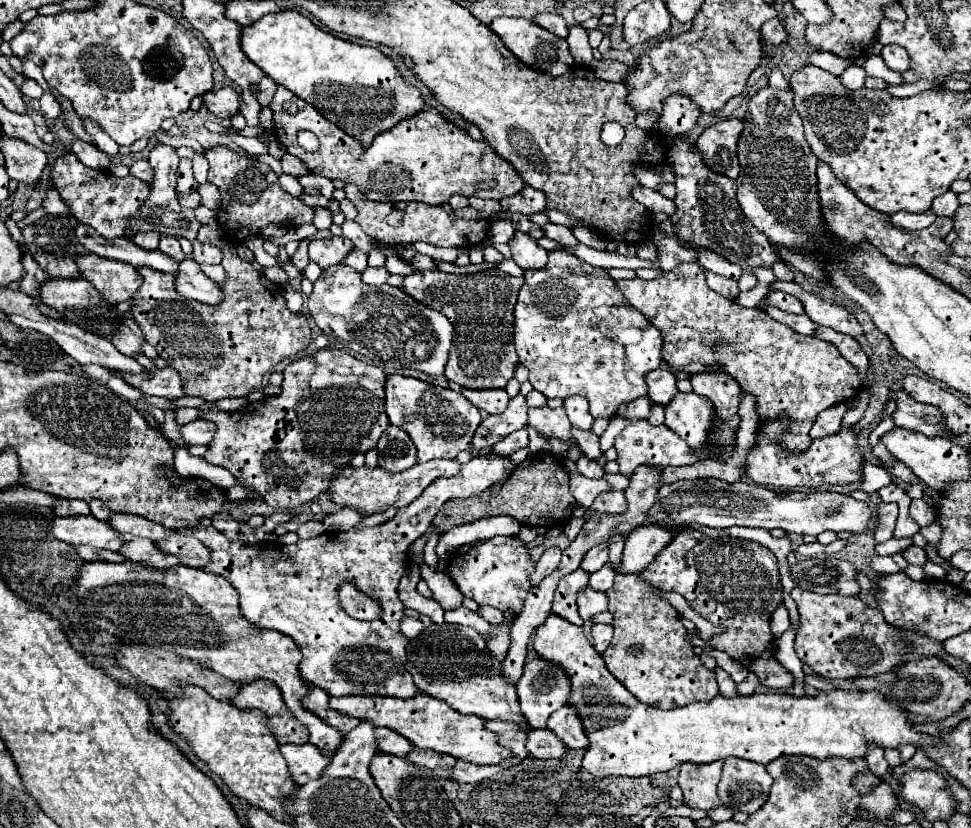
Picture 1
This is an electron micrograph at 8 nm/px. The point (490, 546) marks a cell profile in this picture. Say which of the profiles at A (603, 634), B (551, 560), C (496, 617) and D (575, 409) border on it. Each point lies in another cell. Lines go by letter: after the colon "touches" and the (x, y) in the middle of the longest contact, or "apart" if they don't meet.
A: apart
B: touches (530, 575)
C: touches (493, 607)
D: apart

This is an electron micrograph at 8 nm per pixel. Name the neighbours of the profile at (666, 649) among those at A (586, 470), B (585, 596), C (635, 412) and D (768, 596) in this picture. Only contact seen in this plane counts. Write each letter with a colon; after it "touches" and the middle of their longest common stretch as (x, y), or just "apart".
A: apart
B: touches (607, 600)
C: apart
D: touches (646, 581)

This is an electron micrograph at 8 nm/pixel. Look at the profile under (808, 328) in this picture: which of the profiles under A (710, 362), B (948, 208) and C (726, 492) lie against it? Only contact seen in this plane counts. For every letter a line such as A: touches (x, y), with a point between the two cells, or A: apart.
A: touches (786, 325)
B: apart
C: apart

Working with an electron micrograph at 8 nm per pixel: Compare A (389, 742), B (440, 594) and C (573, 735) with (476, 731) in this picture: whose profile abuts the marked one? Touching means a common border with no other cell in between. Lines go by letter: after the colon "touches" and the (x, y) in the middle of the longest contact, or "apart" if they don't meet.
A: touches (397, 732)
B: apart
C: apart

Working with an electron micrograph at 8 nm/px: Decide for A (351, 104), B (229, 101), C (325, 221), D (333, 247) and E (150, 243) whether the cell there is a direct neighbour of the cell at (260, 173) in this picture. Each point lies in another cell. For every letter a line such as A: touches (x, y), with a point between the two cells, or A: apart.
A: apart
B: apart
C: touches (313, 214)
D: apart
E: apart

